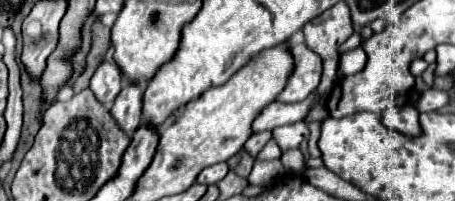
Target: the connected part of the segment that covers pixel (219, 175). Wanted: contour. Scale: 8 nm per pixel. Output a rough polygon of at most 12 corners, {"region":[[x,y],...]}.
{"region":[[226,163],[206,167],[198,175],[198,183],[212,185],[228,173]]}

